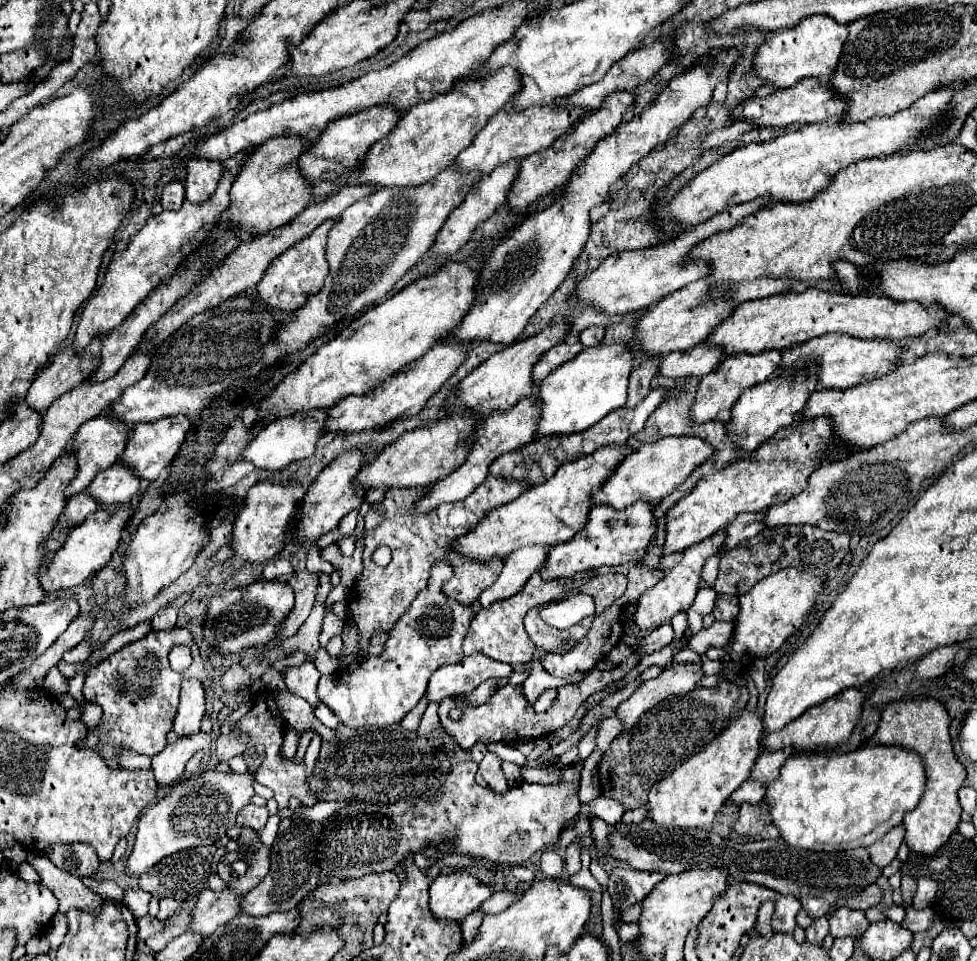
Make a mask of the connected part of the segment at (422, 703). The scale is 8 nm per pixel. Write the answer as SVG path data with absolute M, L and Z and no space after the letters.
M424 693L422 695L422 699L418 701L418 705L402 719L402 723L400 725L404 725L404 729L408 729L408 731L416 731L418 729L418 725L420 725L420 719L422 719L422 713L426 711L426 707L428 707L428 695Z

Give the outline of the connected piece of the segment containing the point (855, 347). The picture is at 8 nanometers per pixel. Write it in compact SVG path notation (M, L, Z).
M824 335L800 345L794 345L786 351L782 351L782 369L794 369L796 359L816 359L818 365L818 381L822 387L828 389L846 389L864 381L872 381L876 377L882 377L896 369L896 363L902 359L902 349L896 347L890 341L870 341L870 339L858 339L848 335Z

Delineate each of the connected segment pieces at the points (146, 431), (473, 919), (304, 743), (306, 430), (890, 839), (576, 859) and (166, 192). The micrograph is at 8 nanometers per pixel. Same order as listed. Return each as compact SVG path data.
M166 417L164 421L154 421L154 423L140 423L134 427L134 435L130 437L124 453L120 455L120 461L136 471L140 479L154 481L158 475L172 463L174 455L178 453L180 445L184 443L188 431L192 427L192 421L188 417Z
M476 909L472 911L460 925L462 925L462 937L464 941L472 941L472 937L476 935L476 931L480 929L480 921L484 919L484 911L482 909Z
M308 729L304 735L300 738L299 745L297 751L293 757L295 762L302 762L303 757L305 756L306 749L309 746L312 738L314 737L315 733L311 729Z
M314 409L306 413L296 413L296 417L278 417L276 421L268 423L266 427L262 427L258 431L258 435L246 447L244 459L254 463L254 467L258 467L258 469L280 471L292 461L312 457L312 453L316 451L318 439L322 437L320 425L324 423L329 411L330 409Z
M898 825L898 827L894 827L892 831L888 831L882 839L878 839L876 843L872 843L872 845L868 847L872 861L874 861L878 867L890 865L890 861L898 855L898 847L900 847L902 841L904 841L904 827Z
M580 843L568 845L566 857L564 857L564 865L566 865L566 871L570 875L574 875L574 873L580 871Z
M170 181L164 189L162 189L162 197L160 203L164 209L180 209L184 201L184 183L182 181Z

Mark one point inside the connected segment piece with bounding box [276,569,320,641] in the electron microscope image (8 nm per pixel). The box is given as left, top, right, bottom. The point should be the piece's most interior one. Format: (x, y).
(304, 583)

